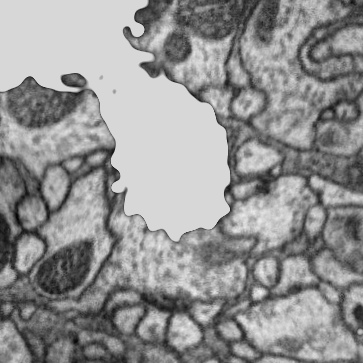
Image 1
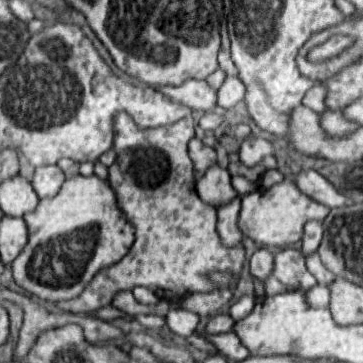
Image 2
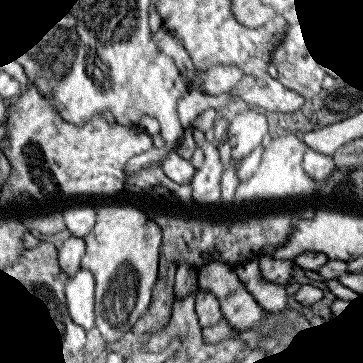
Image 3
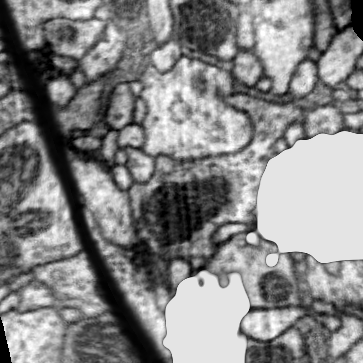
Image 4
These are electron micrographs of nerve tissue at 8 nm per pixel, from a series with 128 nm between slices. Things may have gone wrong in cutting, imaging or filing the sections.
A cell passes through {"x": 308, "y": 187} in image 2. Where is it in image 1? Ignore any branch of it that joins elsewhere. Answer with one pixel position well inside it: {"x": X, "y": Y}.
{"x": 333, "y": 195}

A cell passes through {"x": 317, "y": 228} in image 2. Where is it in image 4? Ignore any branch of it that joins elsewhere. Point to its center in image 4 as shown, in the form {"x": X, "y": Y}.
{"x": 164, "y": 57}

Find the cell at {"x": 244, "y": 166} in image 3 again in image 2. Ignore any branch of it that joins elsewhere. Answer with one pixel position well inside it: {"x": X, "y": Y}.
{"x": 241, "y": 184}

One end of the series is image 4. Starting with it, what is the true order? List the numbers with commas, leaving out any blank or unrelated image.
4, 3, 1, 2

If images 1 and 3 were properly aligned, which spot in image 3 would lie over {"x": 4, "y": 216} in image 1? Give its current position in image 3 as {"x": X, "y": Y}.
{"x": 39, "y": 276}

